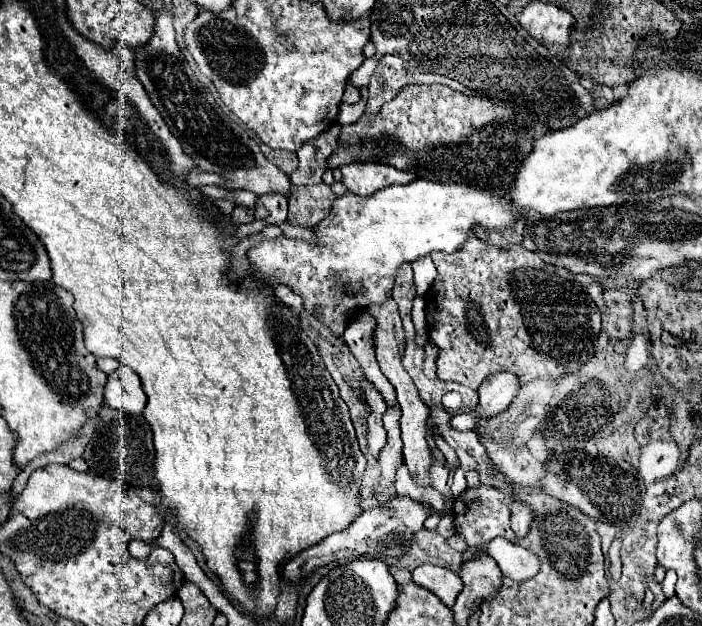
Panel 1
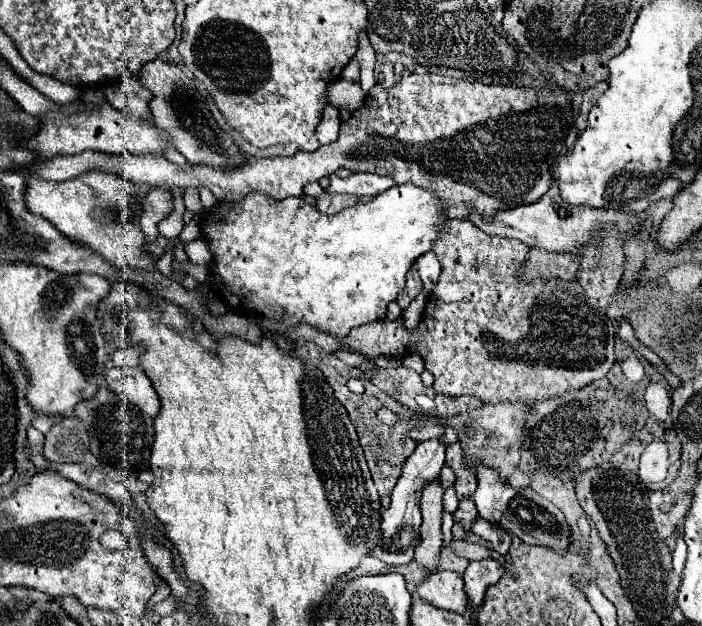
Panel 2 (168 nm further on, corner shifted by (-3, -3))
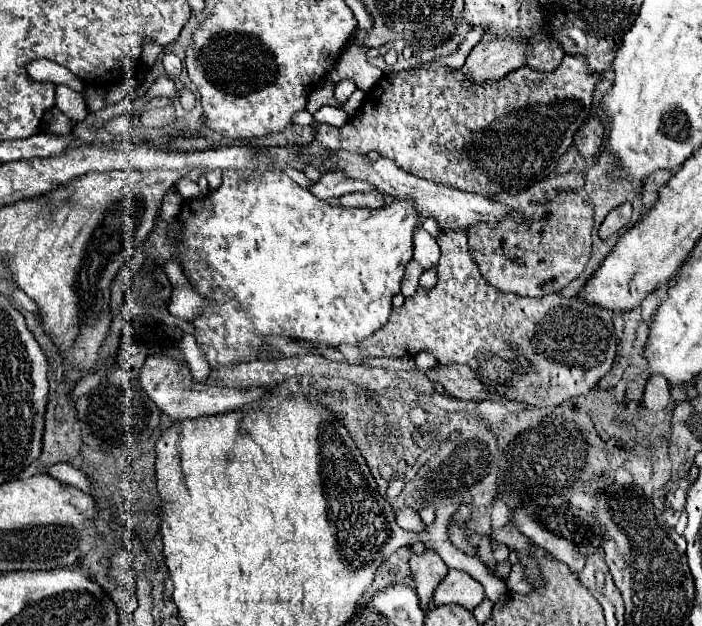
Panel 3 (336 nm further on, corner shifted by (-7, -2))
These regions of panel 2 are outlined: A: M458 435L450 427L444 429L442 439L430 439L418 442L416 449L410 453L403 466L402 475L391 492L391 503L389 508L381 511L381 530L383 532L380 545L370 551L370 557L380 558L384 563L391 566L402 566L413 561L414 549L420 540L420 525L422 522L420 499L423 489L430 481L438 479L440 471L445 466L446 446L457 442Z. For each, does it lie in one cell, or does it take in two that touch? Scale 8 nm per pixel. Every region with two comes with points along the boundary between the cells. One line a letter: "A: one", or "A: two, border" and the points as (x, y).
A: one

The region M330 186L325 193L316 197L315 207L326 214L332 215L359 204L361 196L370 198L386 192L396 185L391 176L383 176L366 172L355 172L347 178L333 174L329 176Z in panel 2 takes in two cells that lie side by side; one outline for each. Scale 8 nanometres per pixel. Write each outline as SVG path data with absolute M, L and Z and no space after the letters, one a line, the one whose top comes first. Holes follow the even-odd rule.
M355 172L347 178L333 174L329 178L330 186L326 188L325 193L353 194L356 197L369 196L373 198L396 185L391 176L366 172Z
M323 193L316 197L315 207L326 214L332 215L342 212L342 210L359 204L359 198L353 194L330 194Z

